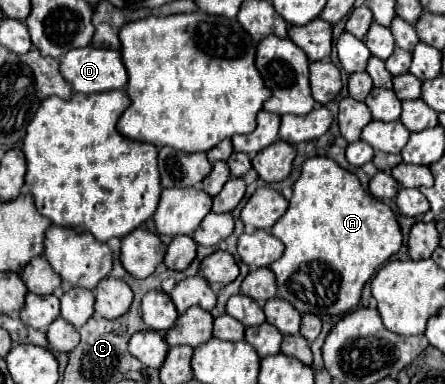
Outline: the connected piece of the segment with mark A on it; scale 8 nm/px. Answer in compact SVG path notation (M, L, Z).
M325 156L307 158L301 170L301 178L293 186L293 196L283 218L271 228L271 234L285 244L285 254L271 264L277 276L277 296L291 302L301 314L345 314L357 306L365 282L399 252L403 244L401 226L393 210L363 190L359 178L341 168L335 160Z

